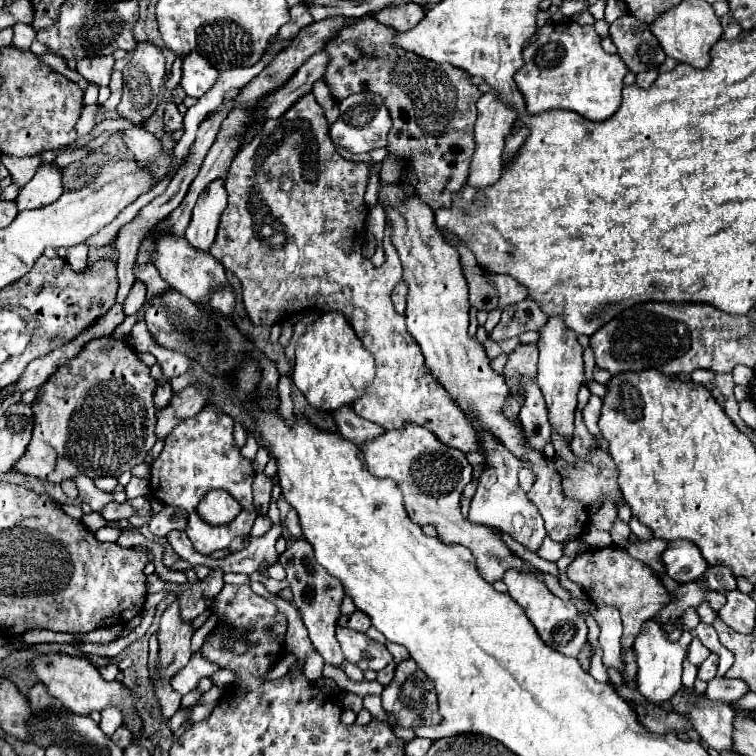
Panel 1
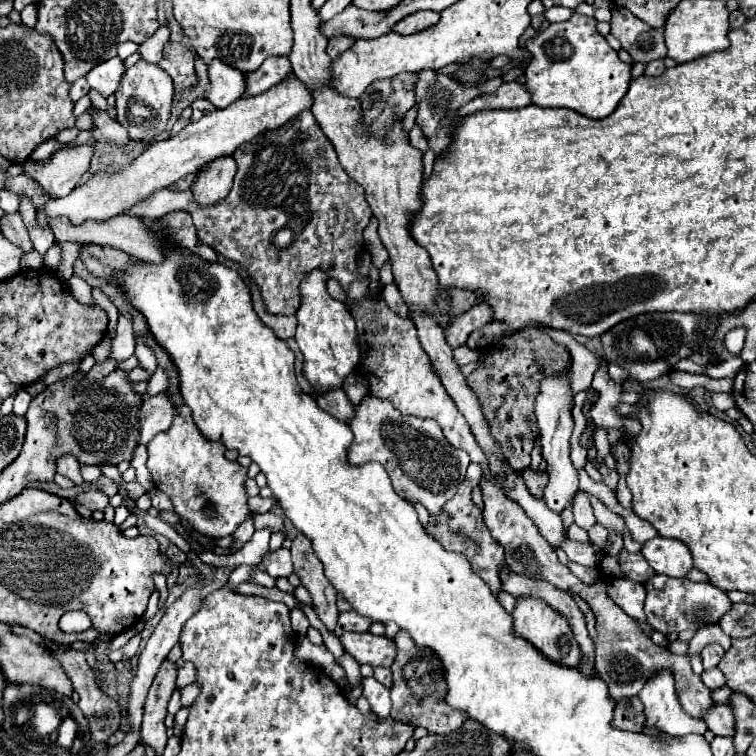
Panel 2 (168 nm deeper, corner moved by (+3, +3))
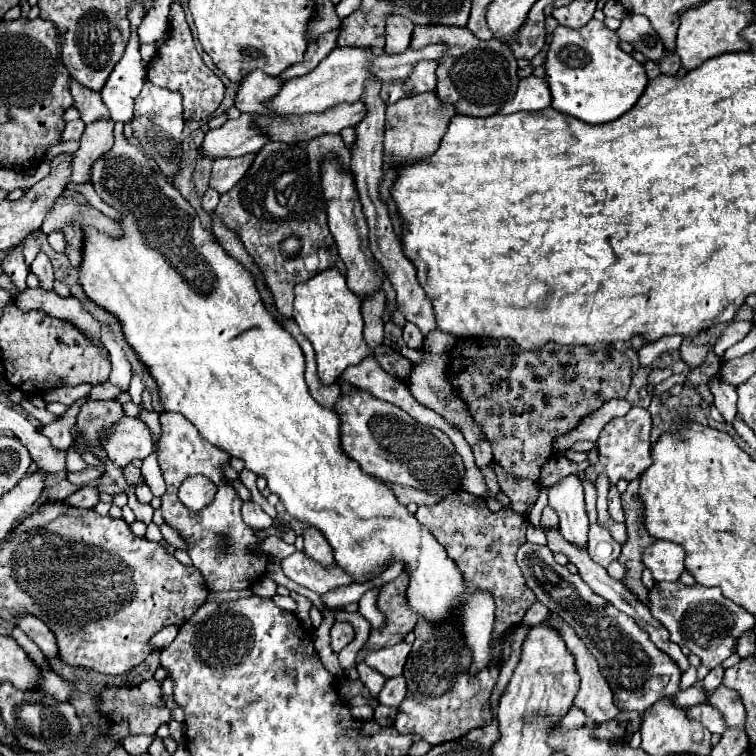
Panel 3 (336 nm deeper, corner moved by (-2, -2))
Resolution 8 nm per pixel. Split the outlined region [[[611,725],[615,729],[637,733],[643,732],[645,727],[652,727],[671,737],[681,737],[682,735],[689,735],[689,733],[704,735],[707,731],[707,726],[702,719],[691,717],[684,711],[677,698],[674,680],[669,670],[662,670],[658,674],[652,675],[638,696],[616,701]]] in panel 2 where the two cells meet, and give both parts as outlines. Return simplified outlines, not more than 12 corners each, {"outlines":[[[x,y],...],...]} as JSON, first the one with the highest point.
{"outlines":[[[671,671],[652,675],[638,696],[645,727],[671,737],[704,735],[684,711]],[[639,696],[615,702],[611,725],[643,732],[645,714]]]}

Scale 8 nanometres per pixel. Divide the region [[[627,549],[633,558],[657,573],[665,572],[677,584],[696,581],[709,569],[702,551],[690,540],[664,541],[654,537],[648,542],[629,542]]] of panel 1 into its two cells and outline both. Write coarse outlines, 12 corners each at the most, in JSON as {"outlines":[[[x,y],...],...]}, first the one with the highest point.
{"outlines":[[[656,537],[629,542],[633,558],[664,574],[662,554],[668,541]],[[685,539],[668,541],[665,573],[677,584],[709,569],[702,551]]]}

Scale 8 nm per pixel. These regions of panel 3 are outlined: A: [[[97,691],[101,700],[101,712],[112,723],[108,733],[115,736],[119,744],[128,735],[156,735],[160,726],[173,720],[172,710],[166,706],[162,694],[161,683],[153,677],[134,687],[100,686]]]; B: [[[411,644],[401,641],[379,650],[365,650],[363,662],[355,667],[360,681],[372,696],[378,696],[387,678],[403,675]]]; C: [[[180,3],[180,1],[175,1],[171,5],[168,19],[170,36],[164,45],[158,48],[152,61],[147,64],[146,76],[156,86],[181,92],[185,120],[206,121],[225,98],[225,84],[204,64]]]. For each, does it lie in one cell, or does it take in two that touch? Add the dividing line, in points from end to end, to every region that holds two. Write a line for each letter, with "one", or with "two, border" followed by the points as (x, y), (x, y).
A: one
B: two, border (363, 660), (367, 665), (379, 671), (386, 679)
C: one

